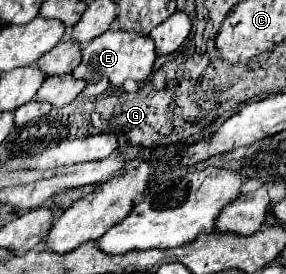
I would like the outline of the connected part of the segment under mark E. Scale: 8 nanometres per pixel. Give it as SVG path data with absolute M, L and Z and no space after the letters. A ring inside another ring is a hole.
M109 29L103 35L95 37L91 43L83 45L81 49L81 63L73 69L71 75L77 75L77 79L85 79L85 83L97 83L101 79L109 81L109 87L121 87L127 79L133 79L135 83L143 83L153 69L155 63L155 45L149 37Z

